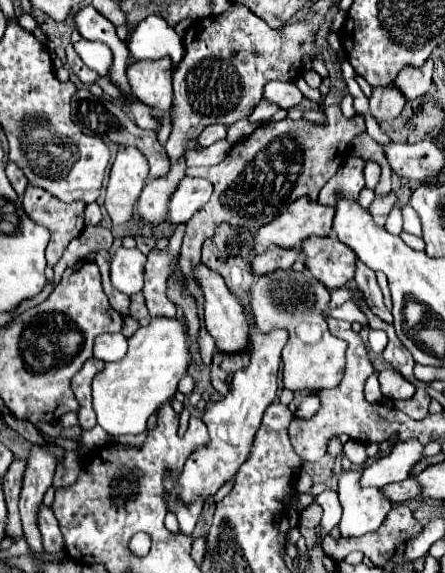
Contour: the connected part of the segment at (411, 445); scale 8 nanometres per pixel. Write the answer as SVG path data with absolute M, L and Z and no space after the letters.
M416 439L396 443L390 449L390 455L384 455L380 461L362 471L362 487L384 487L408 479L408 471L420 461L422 449L424 447Z

